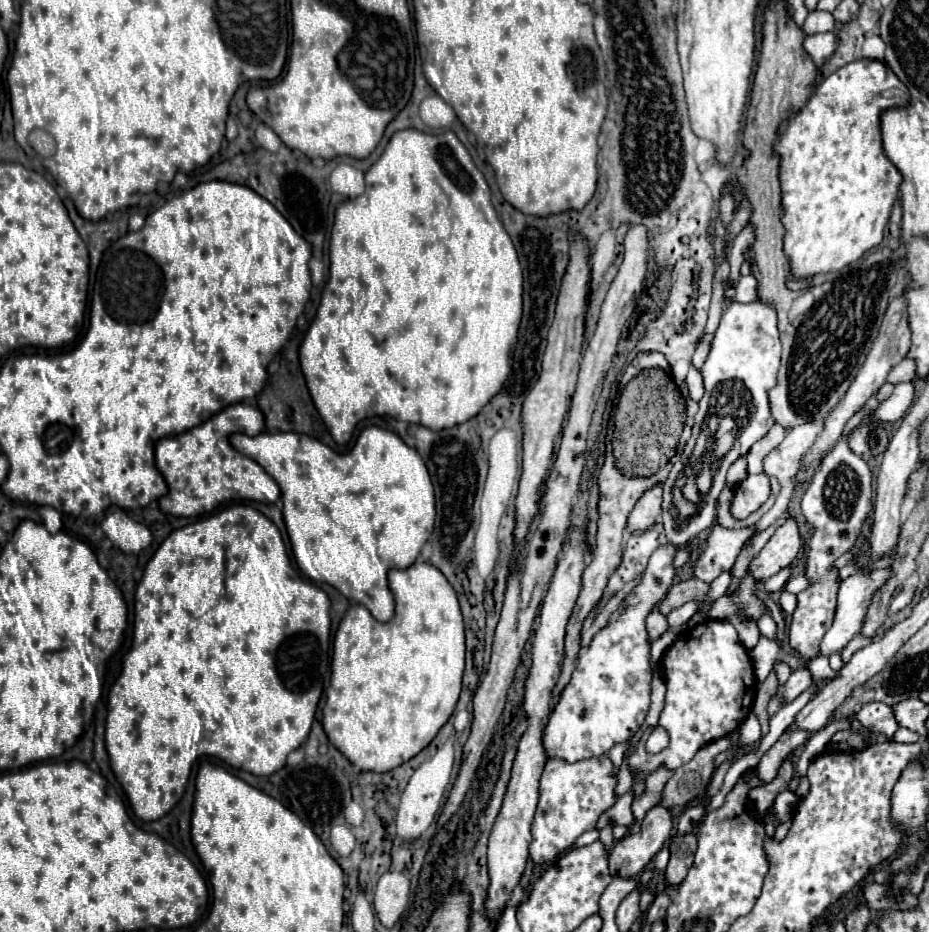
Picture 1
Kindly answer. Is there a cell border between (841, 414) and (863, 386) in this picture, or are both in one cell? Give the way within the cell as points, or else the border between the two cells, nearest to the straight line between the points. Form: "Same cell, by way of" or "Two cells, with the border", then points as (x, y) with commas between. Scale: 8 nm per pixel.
Same cell, by way of (851, 400)

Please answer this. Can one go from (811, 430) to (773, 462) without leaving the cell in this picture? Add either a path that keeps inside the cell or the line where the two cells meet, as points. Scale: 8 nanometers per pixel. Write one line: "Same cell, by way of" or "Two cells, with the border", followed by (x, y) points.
Same cell, by way of (781, 461)

